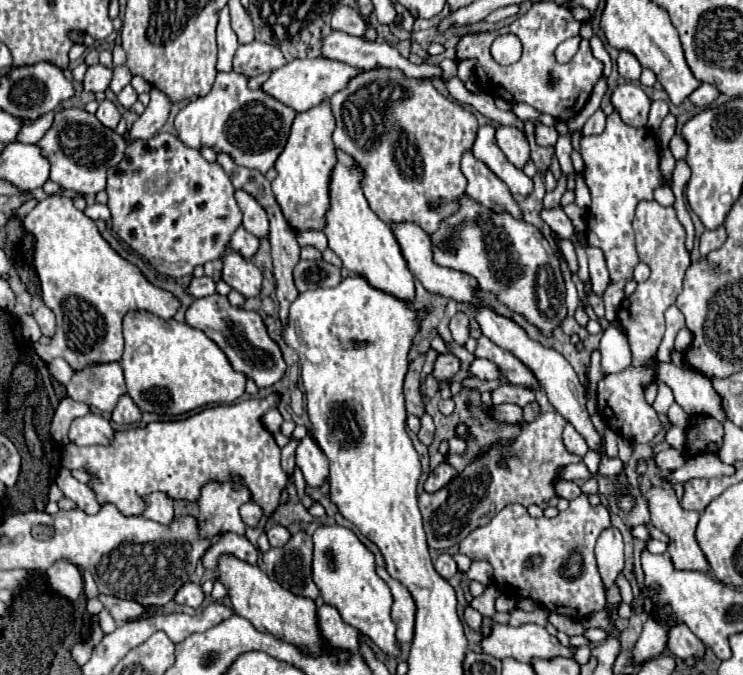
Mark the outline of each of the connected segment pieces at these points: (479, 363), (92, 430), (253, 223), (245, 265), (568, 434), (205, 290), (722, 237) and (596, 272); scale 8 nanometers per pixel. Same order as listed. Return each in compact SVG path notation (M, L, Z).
M476 358L472 364L472 372L482 378L482 380L494 380L500 378L500 370L496 370L496 366L492 366L492 362L484 362L484 358Z
M88 412L84 418L78 418L72 422L70 440L78 446L84 446L84 444L110 446L114 440L114 430L108 420L104 420L94 412Z
M238 190L236 192L236 202L244 214L244 220L242 220L242 226L254 234L256 238L268 238L270 234L270 224L268 224L268 218L264 214L264 208L250 196L250 194L244 194L244 190Z
M228 252L224 256L222 280L238 290L244 298L256 298L262 288L262 272L236 252Z
M574 426L564 428L564 446L570 454L576 454L580 458L588 452L588 446L584 446L584 438L580 438L580 434L576 434Z
M207 276L192 279L192 284L186 288L186 292L196 298L205 297L215 292L215 283Z
M720 226L720 230L706 230L700 238L700 254L706 258L712 250L718 250L726 242L726 230Z
M586 246L586 254L588 254L588 264L590 264L590 282L592 282L592 290L602 296L602 292L608 288L610 284L610 276L608 276L608 268L606 268L606 258L604 252L596 246Z

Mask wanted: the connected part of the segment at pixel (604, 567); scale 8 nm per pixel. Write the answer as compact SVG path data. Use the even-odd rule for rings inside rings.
M610 526L602 530L596 542L596 560L598 560L600 574L606 584L608 606L618 606L622 598L620 598L620 592L614 580L624 570L624 542L622 542L622 534L618 528Z

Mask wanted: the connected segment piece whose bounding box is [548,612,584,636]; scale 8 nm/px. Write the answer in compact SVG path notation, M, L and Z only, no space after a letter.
M556 612L548 614L548 622L550 622L550 624L554 624L558 630L566 632L568 636L578 636L578 634L582 634L582 632L584 632L584 628L582 628L582 624L580 624L580 622L576 622L574 618L564 618L564 616L556 614Z

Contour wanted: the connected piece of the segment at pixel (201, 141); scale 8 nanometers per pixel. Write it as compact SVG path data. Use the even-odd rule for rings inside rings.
M218 72L212 90L206 96L200 96L200 98L188 102L188 106L184 106L176 114L174 128L178 132L178 138L188 148L200 150L202 146L206 146L206 148L212 148L216 154L220 154L220 152L228 154L240 166L254 168L254 170L266 174L274 166L274 162L278 160L278 156L282 154L294 118L296 118L296 110L292 110L286 104L278 102L276 98L272 98L270 94L266 94L260 88L258 90L248 88L248 78L246 76L236 74L236 72Z

